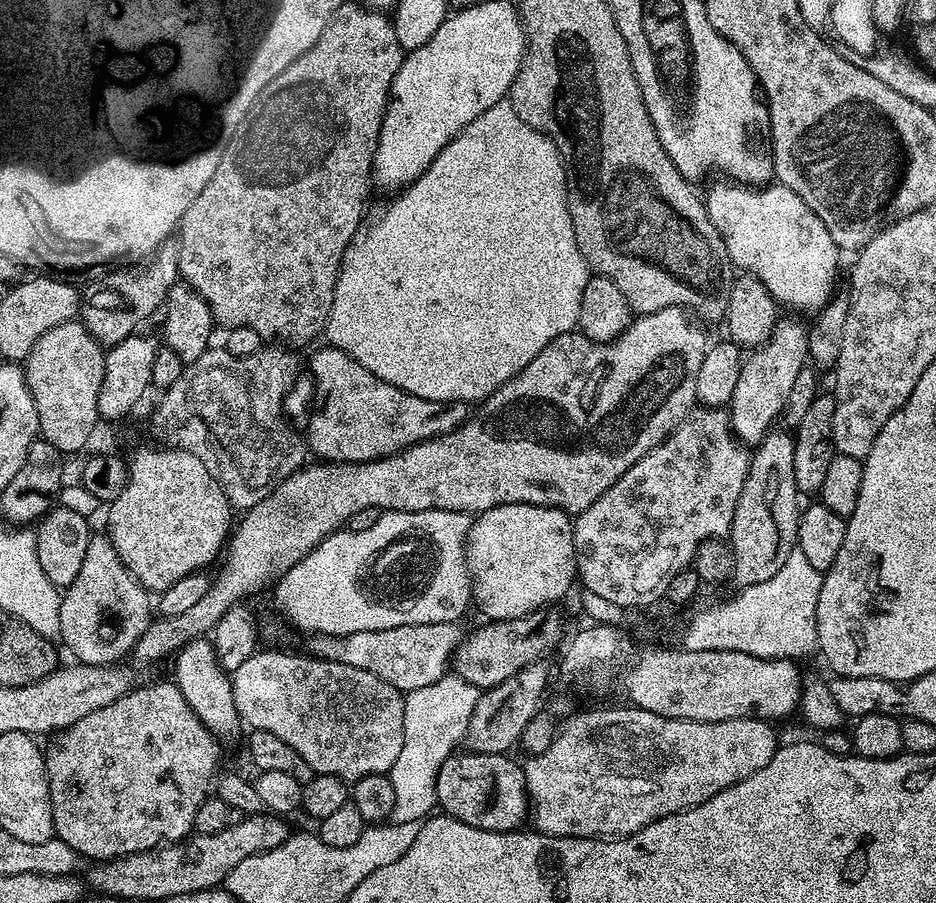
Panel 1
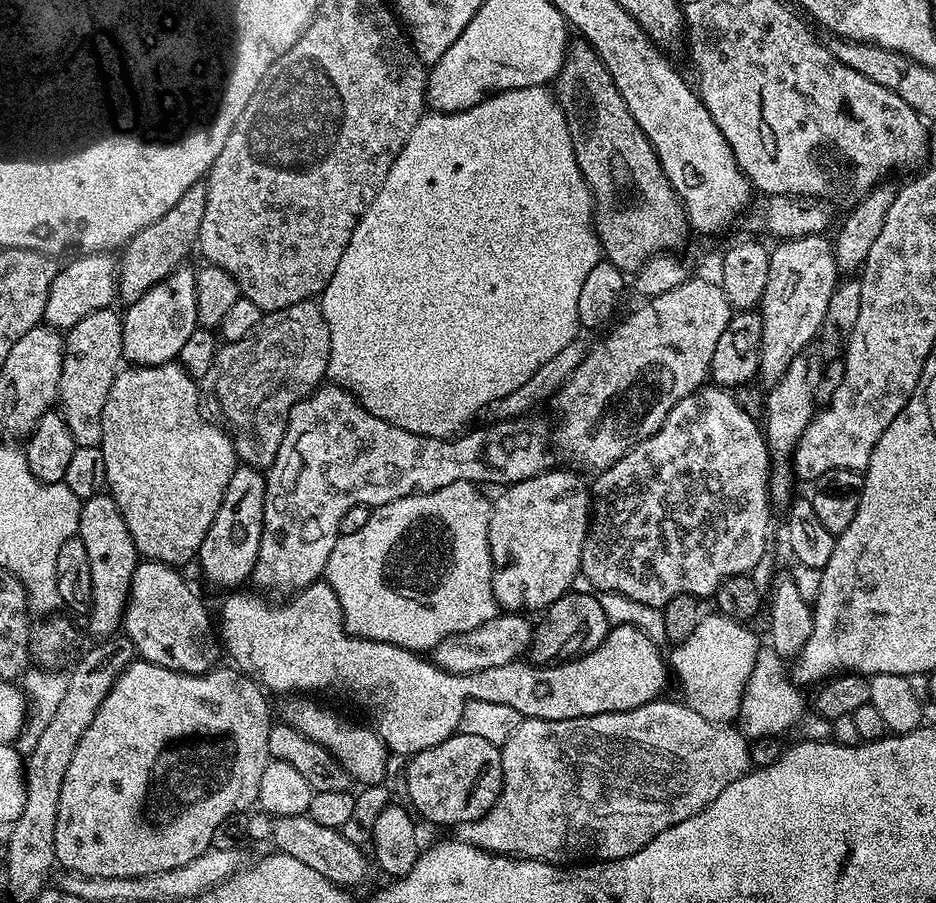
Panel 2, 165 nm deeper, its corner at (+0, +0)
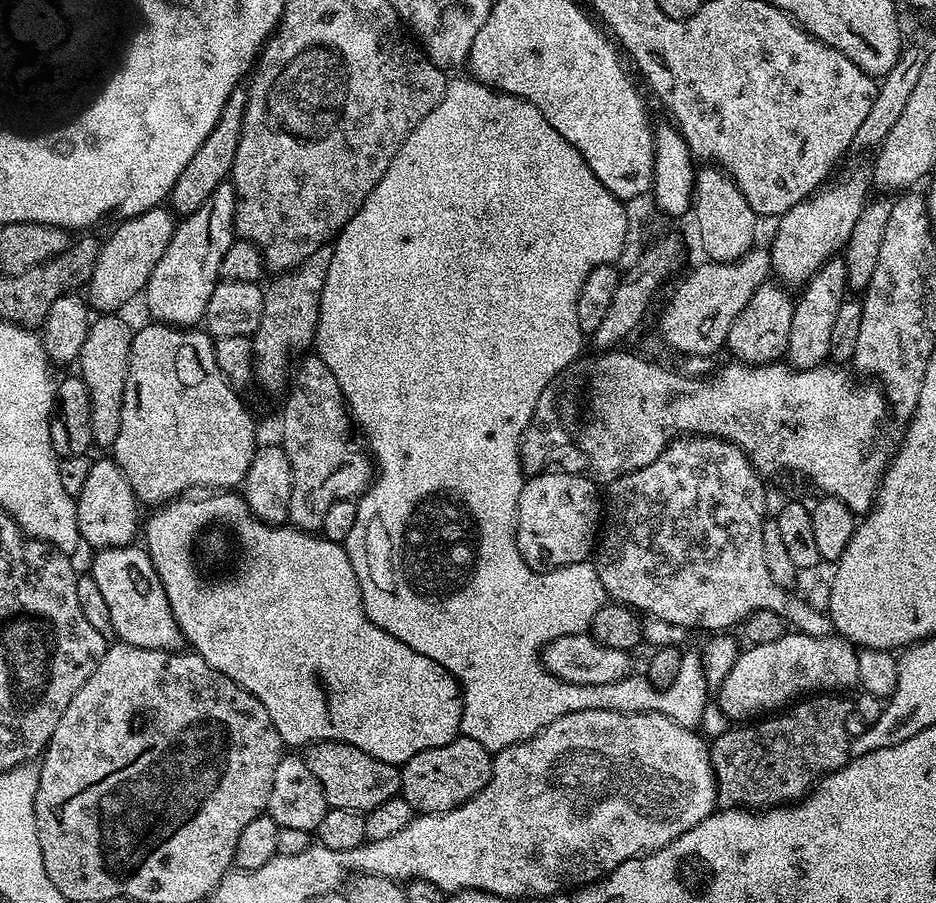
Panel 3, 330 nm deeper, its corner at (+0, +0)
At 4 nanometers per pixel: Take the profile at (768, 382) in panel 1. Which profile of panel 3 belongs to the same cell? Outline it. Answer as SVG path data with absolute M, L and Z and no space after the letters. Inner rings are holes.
M856 164L849 170L848 176L841 180L833 179L816 189L805 200L799 200L784 216L775 221L776 233L772 236L770 251L772 253L772 272L780 275L779 279L785 285L797 284L803 286L826 261L833 259L843 249L845 242L850 238L850 230L854 230L854 222L858 222L858 214L862 214L864 205L870 199L868 188L873 187L872 174L867 167Z

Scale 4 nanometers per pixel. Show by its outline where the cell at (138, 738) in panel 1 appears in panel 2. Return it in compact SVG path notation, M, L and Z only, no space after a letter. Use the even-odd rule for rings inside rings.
M136 658L116 679L110 694L106 694L98 706L94 722L86 726L86 734L82 734L82 742L78 742L78 750L74 750L74 759L66 769L66 778L62 778L62 798L58 798L58 826L54 826L56 864L62 866L61 869L90 878L142 878L150 874L162 874L164 870L186 866L186 862L208 851L218 826L222 826L226 818L247 813L256 804L262 773L270 759L270 730L274 717L268 709L269 697L265 689L253 677L245 676L239 668L227 667L216 666L211 671L198 674L182 673Z

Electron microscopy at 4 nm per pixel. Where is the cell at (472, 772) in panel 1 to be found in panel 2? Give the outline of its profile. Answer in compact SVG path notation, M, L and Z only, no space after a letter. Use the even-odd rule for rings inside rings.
M457 731L455 736L446 738L446 742L414 754L407 764L404 772L407 803L417 817L425 816L432 824L459 826L474 822L496 805L504 788L500 748L475 734Z

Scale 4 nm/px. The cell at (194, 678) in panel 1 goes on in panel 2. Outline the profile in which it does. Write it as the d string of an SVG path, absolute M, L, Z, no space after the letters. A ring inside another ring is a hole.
M156 560L139 561L131 578L122 628L141 659L175 672L208 672L219 661L220 642L205 604L179 572Z

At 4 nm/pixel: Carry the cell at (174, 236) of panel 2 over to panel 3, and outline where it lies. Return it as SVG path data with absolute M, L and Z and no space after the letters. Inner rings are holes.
M237 86L230 94L230 98L226 98L226 106L222 106L222 114L218 114L218 122L214 122L214 130L206 134L206 142L202 142L202 146L194 150L194 158L186 162L182 174L178 174L178 182L174 182L170 197L170 208L173 213L181 217L194 214L194 210L198 210L198 206L202 206L202 202L206 202L206 198L210 198L210 194L214 194L214 190L218 190L218 186L231 177L234 154L238 154L238 142L242 134L247 101L248 90L244 86Z

